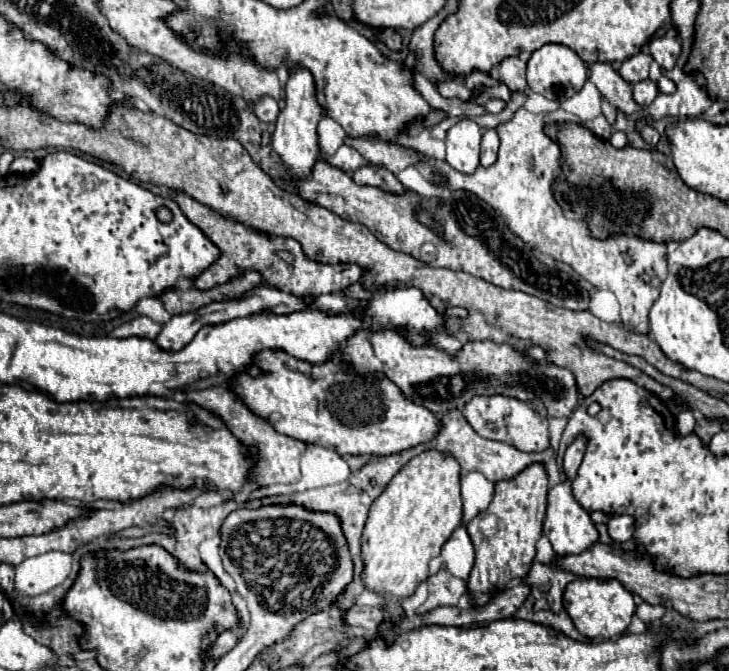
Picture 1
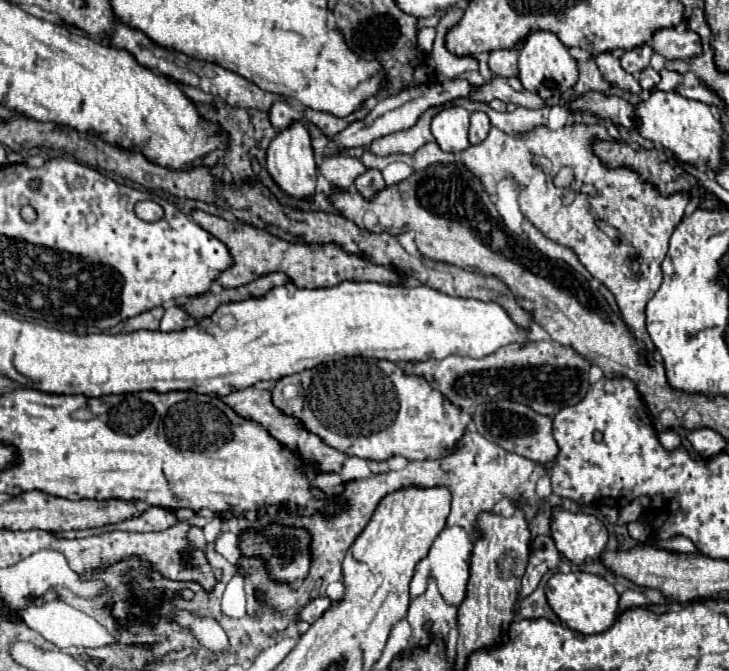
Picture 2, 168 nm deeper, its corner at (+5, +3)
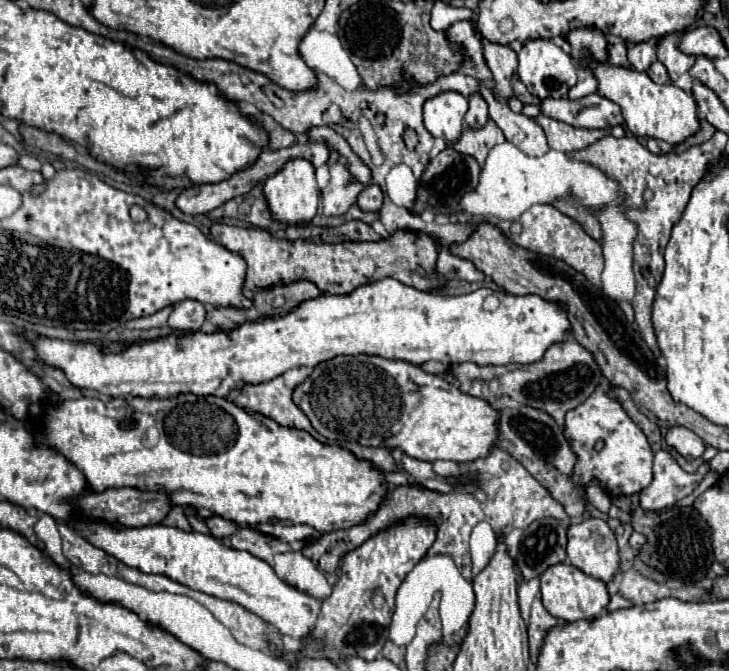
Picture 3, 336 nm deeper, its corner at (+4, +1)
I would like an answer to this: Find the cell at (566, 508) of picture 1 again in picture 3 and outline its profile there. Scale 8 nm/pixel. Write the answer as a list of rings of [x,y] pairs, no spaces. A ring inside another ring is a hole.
[[[589,518],[589,520],[583,520],[581,524],[571,524],[567,530],[567,540],[569,540],[567,542],[567,558],[581,572],[585,572],[593,578],[599,578],[603,582],[609,582],[613,578],[613,574],[619,570],[619,552],[617,552],[615,534],[607,526],[605,520]],[[591,528],[597,528],[597,534],[591,534]]]

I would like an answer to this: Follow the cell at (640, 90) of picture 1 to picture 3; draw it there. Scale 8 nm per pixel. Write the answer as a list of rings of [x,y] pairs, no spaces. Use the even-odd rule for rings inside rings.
[[[653,62],[651,68],[647,70],[647,74],[649,74],[649,78],[651,78],[655,84],[667,84],[667,82],[669,82],[667,70],[665,70],[665,66],[663,66],[661,62]]]

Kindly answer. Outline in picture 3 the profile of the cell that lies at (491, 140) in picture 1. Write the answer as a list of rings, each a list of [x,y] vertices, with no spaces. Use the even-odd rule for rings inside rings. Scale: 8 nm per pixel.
[[[473,94],[469,98],[469,110],[467,110],[465,120],[467,120],[471,130],[479,130],[479,128],[483,128],[487,124],[487,120],[489,120],[487,102],[483,98],[479,98],[479,94]]]

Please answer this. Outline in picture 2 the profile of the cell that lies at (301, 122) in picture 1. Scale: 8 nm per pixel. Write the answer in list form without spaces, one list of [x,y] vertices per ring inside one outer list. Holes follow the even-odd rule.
[[[296,122],[284,132],[278,132],[278,136],[272,140],[268,148],[268,158],[266,158],[266,170],[272,176],[272,180],[292,198],[298,200],[312,200],[314,198],[314,188],[316,188],[316,162],[314,162],[314,152],[310,144],[310,134],[308,130]]]

